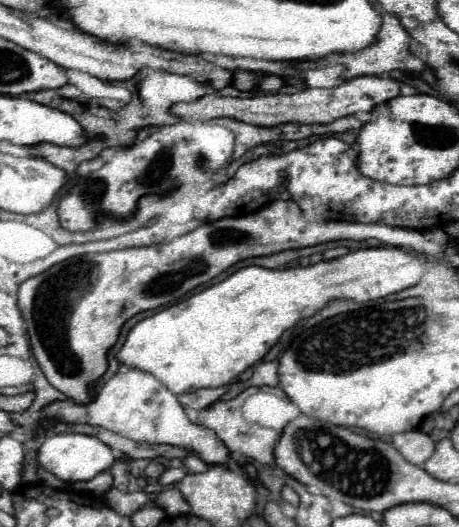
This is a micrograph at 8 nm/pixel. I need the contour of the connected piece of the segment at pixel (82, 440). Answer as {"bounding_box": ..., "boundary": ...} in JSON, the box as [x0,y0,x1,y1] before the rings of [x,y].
{"bounding_box":[38,432,114,482],"boundary":[[[66,432],[66,434],[54,434],[48,436],[44,440],[44,444],[38,450],[38,464],[42,468],[46,468],[50,474],[54,474],[56,478],[64,480],[64,482],[78,482],[78,480],[92,480],[96,474],[100,474],[102,470],[110,468],[114,464],[114,454],[112,450],[100,442],[94,436],[86,436],[86,434],[74,434],[74,432]]]}

